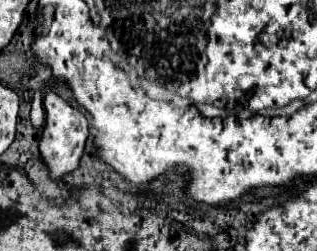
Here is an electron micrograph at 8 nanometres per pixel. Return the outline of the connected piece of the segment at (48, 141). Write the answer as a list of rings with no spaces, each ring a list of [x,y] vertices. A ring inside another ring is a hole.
[[[48,92],[43,100],[45,110],[45,124],[43,126],[40,140],[38,142],[38,150],[41,152],[41,158],[45,160],[45,164],[51,170],[53,178],[61,178],[67,172],[73,172],[79,166],[81,154],[85,150],[85,142],[87,142],[87,120],[85,116],[71,108],[59,94]]]

